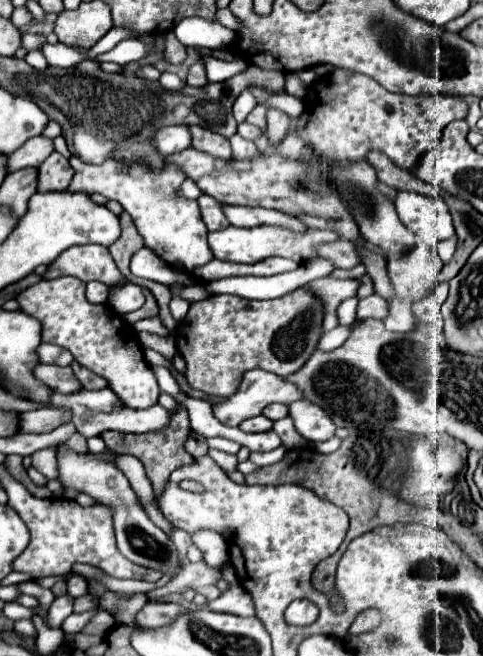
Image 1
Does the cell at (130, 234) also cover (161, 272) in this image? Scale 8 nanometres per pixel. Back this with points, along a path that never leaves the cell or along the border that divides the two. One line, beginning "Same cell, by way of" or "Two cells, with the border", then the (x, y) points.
Two cells, with the border (133, 277), (133, 275), (131, 275), (131, 272), (129, 271), (131, 258), (132, 256), (134, 256), (136, 252), (138, 252), (138, 250), (145, 246)

